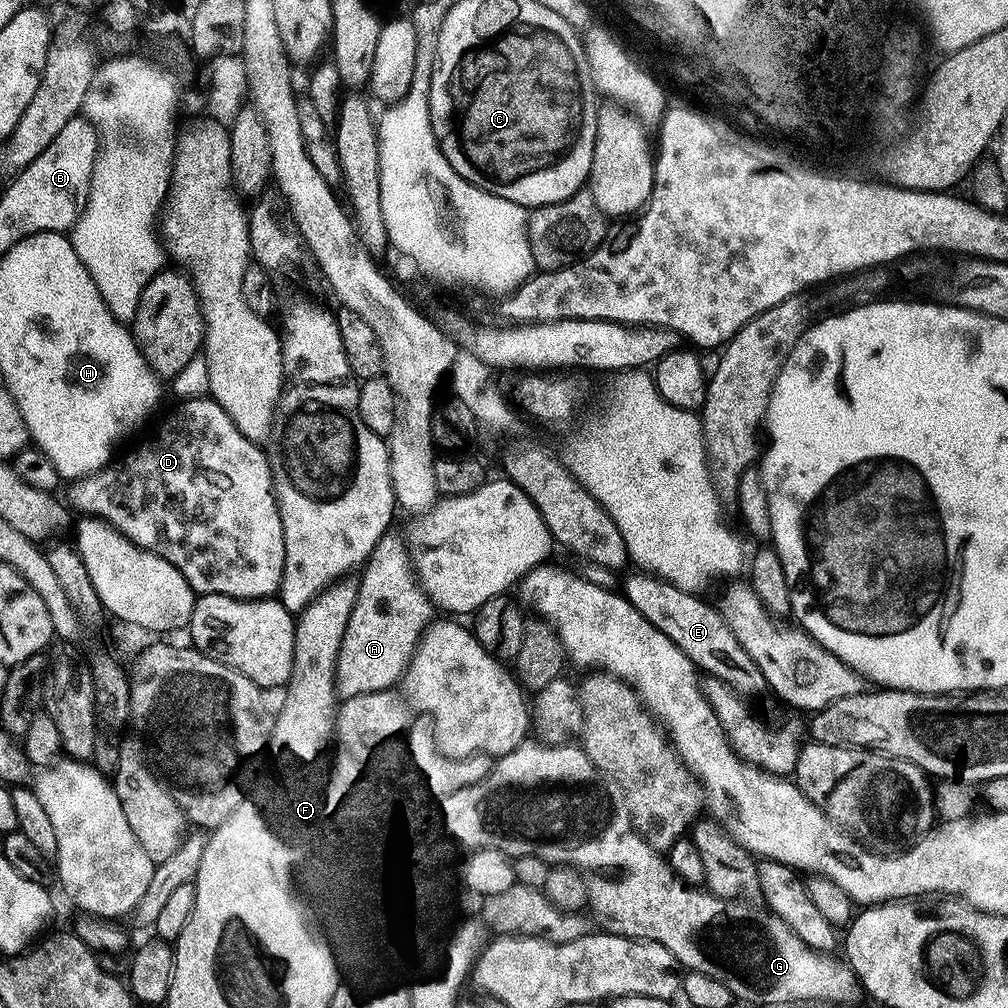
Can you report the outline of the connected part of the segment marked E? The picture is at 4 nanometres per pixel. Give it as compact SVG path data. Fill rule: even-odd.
M632 570L624 580L622 594L650 622L650 626L657 628L686 658L690 658L701 673L718 678L726 682L735 692L752 698L755 692L765 691L766 685L762 678L762 670L754 666L750 654L742 650L738 638L726 626L723 616L715 607L712 608L695 592L687 592L674 586L668 580L661 580L651 572Z

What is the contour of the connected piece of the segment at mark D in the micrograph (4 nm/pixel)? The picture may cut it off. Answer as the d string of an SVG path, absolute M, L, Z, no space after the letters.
M205 398L205 400L188 400L185 404L180 404L164 421L160 424L160 429L149 438L145 444L137 446L133 452L128 452L120 461L109 463L107 466L100 469L99 472L93 472L91 476L86 476L82 480L77 480L71 485L72 488L72 504L71 507L77 508L80 514L84 516L95 516L97 520L105 520L114 530L121 532L130 542L134 542L140 548L145 548L147 552L153 552L155 556L166 558L166 562L170 562L170 566L174 566L174 570L178 570L178 574L182 574L182 578L186 578L186 582L192 587L192 591L197 594L209 592L210 594L222 594L223 596L232 596L236 600L263 600L272 598L279 593L280 583L282 582L282 574L284 573L284 563L286 562L286 542L284 541L284 531L282 530L282 518L280 517L280 508L276 505L276 489L272 483L273 465L264 457L264 452L257 441L246 438L246 434L242 434L242 430L238 430L238 426L234 426L234 422L230 418L230 414L226 414L226 410L222 410L222 406L217 400Z

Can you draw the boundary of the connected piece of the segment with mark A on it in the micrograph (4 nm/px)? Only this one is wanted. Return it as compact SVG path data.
M396 530L385 532L368 556L366 568L372 572L359 577L360 593L356 595L356 605L350 614L348 629L336 659L336 695L346 700L358 694L387 692L399 685L424 631L434 619L434 605L421 588L416 573L412 571L412 558L408 555L408 545L401 533L399 536Z

